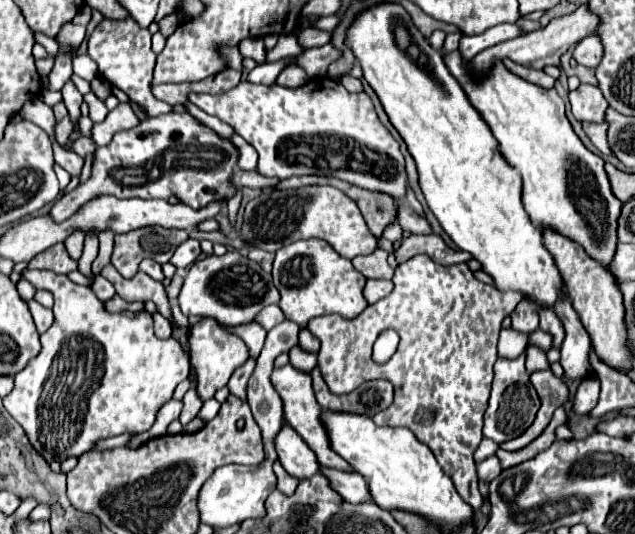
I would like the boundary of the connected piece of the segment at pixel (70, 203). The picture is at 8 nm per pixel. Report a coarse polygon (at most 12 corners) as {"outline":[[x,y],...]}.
{"outline":[[190,114],[148,118],[96,150],[62,222],[102,194],[234,196],[234,146]]}

